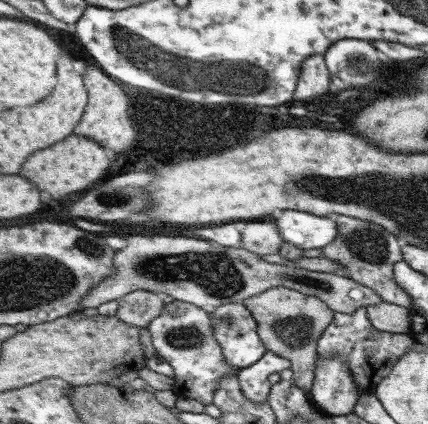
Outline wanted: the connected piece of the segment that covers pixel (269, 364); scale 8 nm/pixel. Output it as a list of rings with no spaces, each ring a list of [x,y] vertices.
[[[265,351],[258,362],[239,369],[236,374],[241,396],[255,404],[266,402],[273,379],[285,375],[285,371],[289,368],[290,363],[286,358]]]

